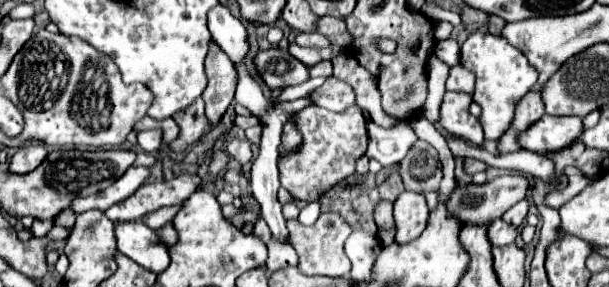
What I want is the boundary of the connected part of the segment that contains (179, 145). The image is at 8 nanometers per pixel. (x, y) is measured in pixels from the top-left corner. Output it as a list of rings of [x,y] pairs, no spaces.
[[[198,97],[190,107],[174,113],[174,121],[180,125],[180,135],[170,147],[174,151],[184,151],[188,145],[200,141],[208,131],[208,119],[204,115],[204,101]]]

